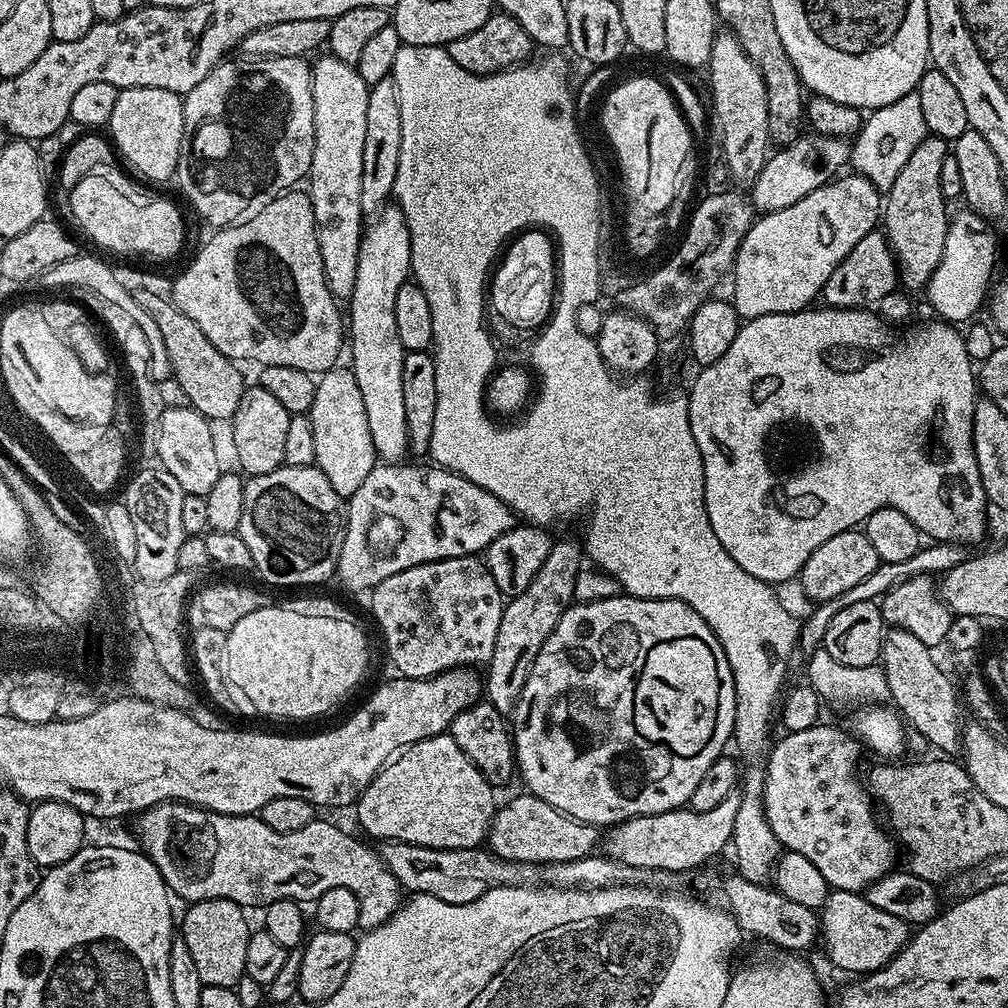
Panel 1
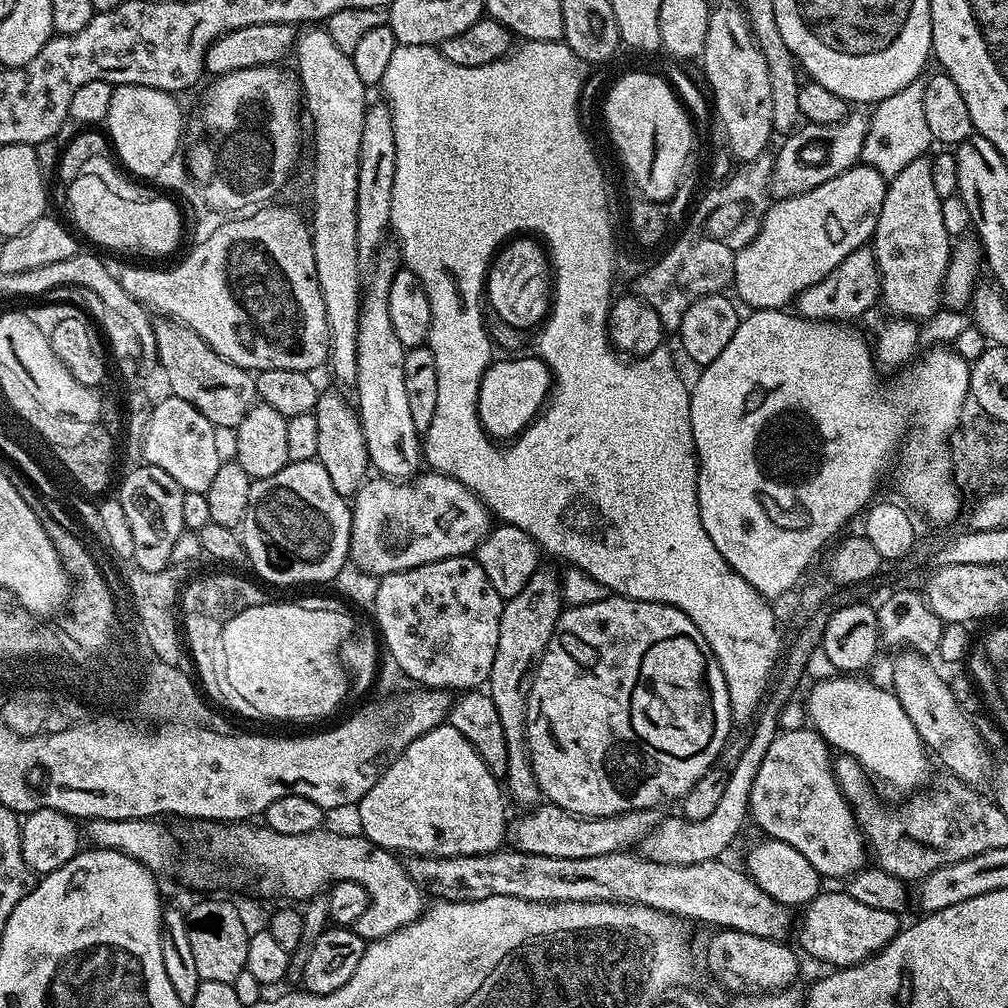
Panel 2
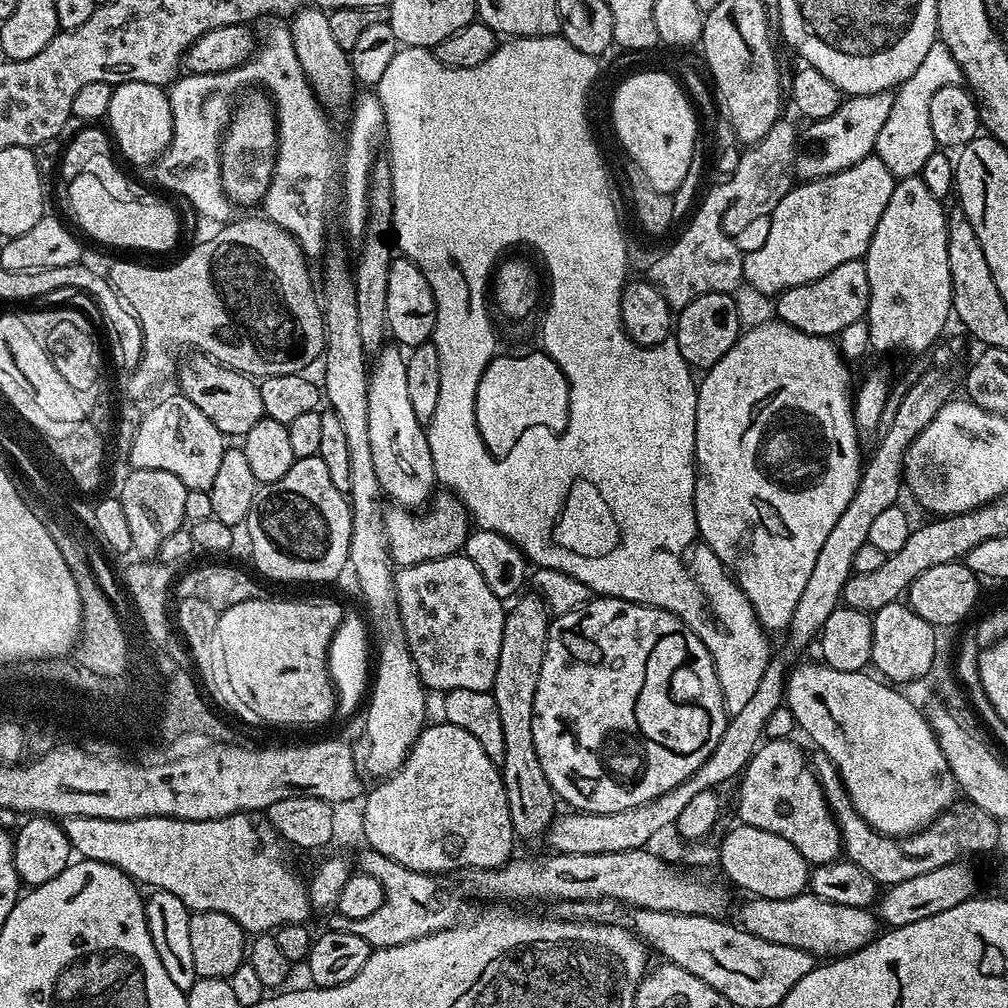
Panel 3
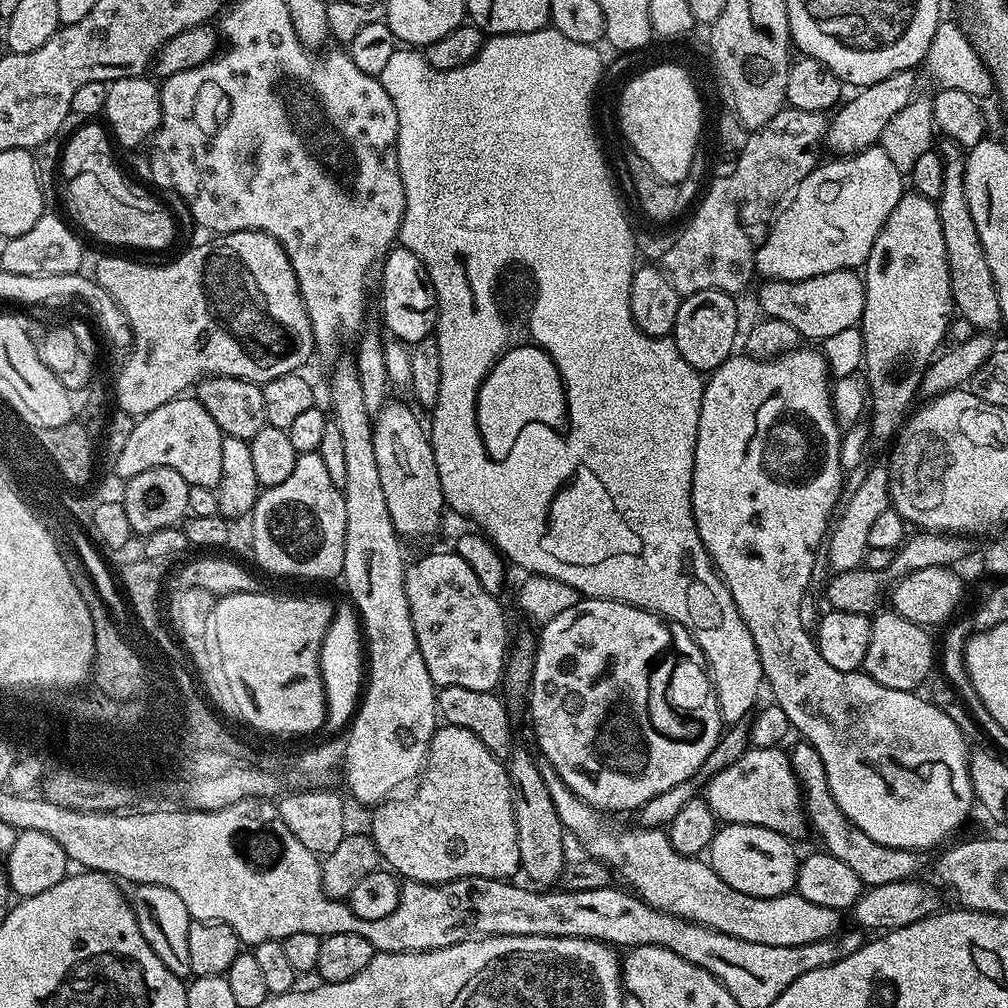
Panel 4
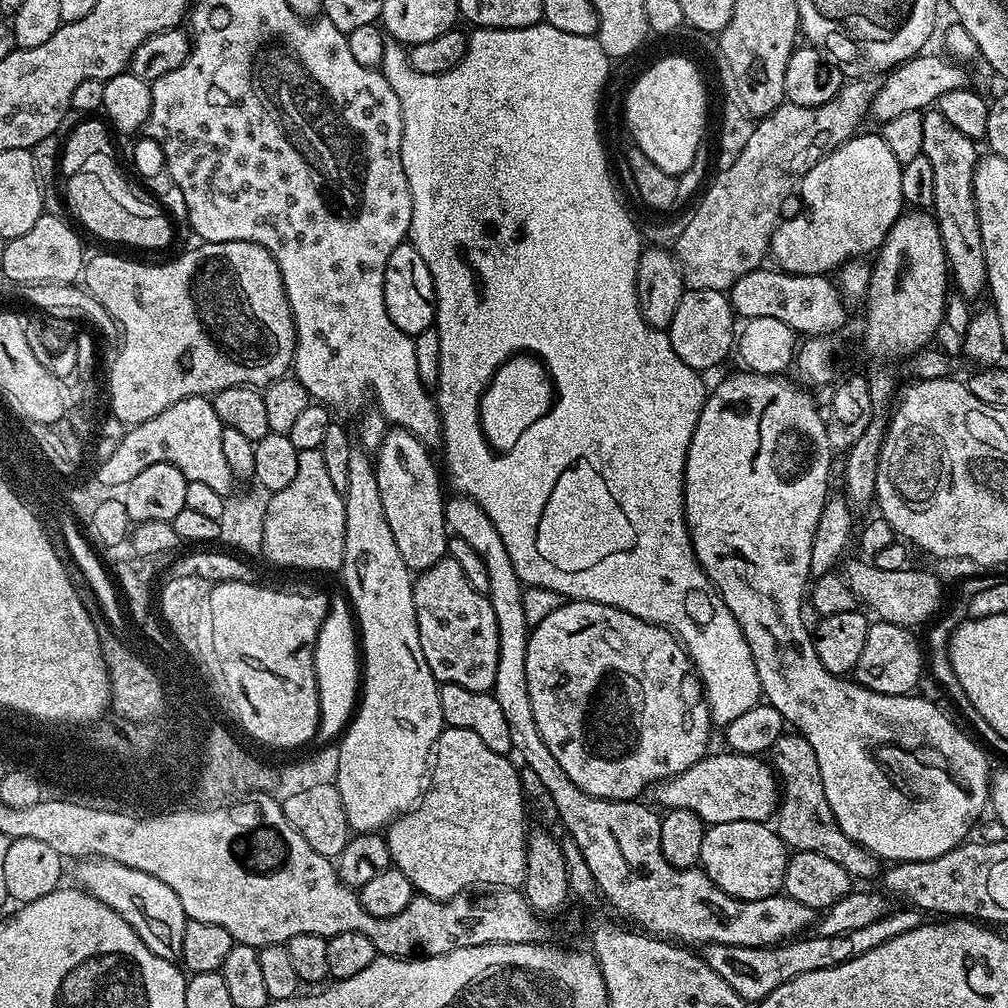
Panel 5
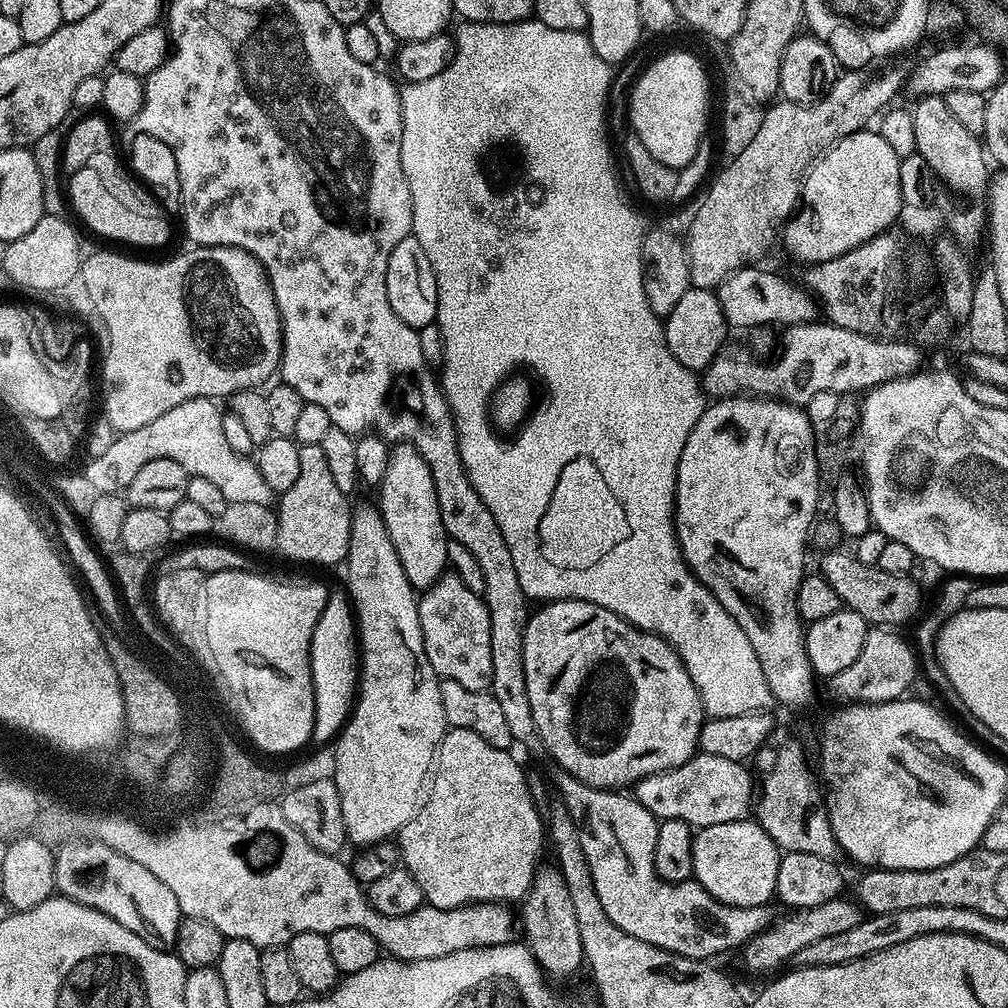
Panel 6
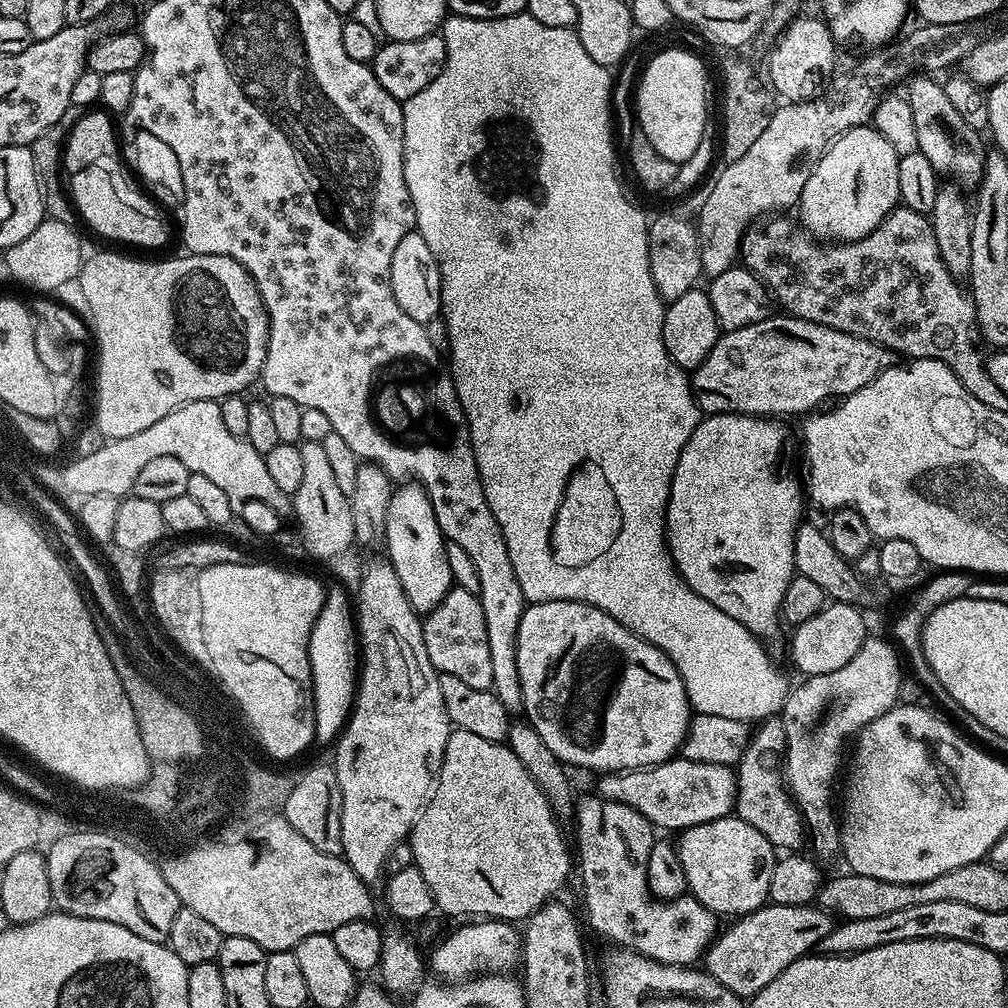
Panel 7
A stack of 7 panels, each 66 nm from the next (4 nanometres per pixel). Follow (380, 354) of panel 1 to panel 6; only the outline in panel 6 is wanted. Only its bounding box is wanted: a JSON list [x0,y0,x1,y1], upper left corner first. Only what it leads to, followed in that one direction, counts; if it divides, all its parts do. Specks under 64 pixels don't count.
[378,446,448,590]

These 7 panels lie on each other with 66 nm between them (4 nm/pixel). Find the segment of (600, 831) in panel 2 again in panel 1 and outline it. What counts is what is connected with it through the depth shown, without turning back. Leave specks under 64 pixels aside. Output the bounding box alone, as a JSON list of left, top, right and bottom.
[486,794,598,864]

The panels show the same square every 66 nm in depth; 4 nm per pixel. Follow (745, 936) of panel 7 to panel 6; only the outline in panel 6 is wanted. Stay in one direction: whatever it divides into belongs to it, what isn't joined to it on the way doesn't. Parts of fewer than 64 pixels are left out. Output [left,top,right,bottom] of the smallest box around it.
[743,898,862,972]

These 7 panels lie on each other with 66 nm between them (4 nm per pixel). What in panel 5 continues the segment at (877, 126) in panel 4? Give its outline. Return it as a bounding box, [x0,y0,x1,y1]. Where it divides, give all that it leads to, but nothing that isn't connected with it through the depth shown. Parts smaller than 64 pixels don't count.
[869,52,968,124]

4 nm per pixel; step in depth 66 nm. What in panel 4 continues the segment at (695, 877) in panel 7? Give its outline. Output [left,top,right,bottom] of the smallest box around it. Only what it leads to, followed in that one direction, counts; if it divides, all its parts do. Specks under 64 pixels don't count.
[706,824,798,898]

